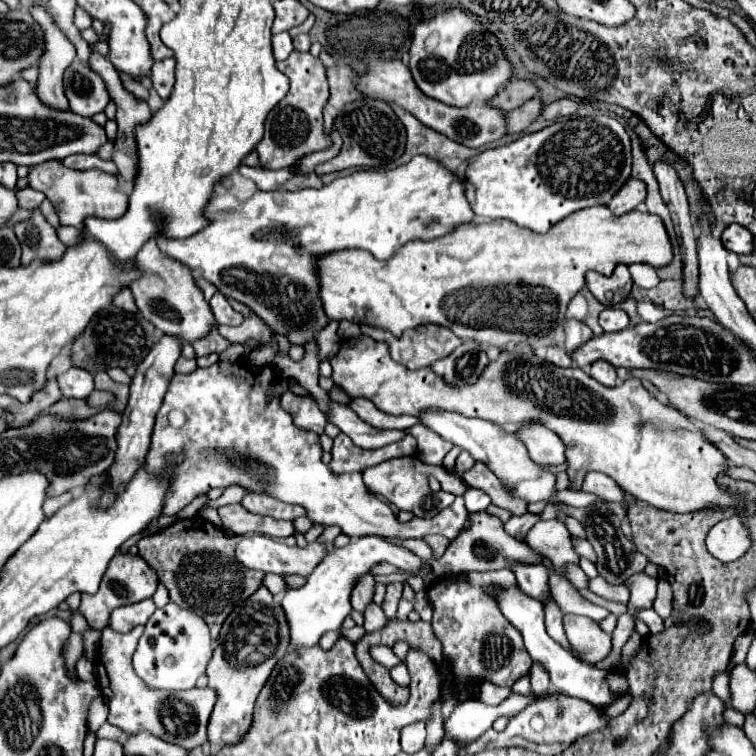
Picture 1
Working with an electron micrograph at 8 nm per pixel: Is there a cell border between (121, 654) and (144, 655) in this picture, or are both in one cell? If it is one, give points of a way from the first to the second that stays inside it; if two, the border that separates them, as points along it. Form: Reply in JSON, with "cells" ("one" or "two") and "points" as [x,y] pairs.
{"cells":"two","points":[[144,626],[144,633],[139,639],[132,658],[133,669],[140,677],[140,680],[147,684],[148,688],[160,692]]}

